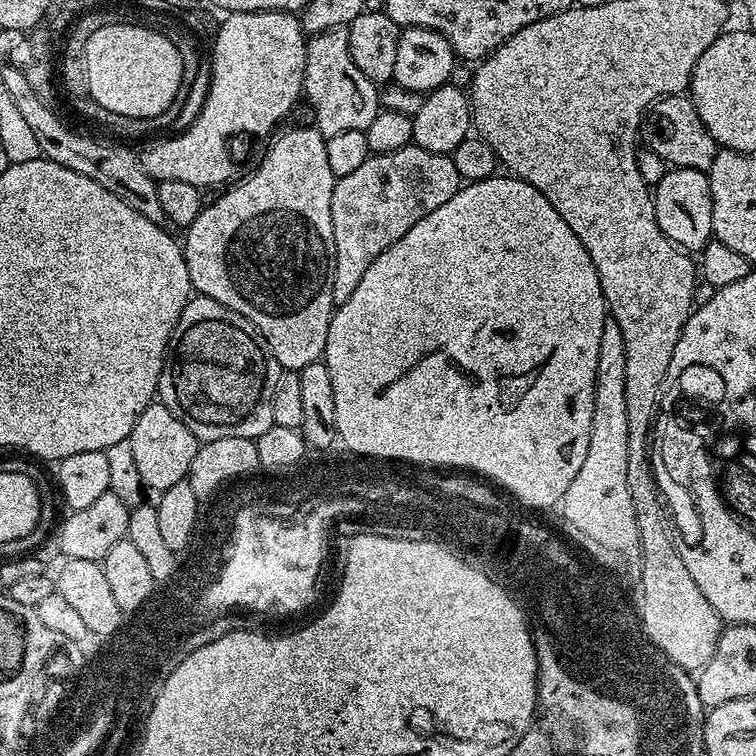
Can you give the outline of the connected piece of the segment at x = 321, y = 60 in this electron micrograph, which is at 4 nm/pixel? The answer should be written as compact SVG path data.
M347 27L319 32L307 41L303 95L312 103L312 112L316 115L314 127L325 138L346 130L364 132L382 111L377 85L366 78L366 74L354 66L354 58L350 58Z

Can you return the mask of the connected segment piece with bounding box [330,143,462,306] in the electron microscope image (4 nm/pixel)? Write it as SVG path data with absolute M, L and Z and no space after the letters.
M410 143L390 154L372 154L358 170L339 177L330 198L330 222L334 226L334 294L333 305L339 306L354 294L370 262L382 254L414 222L438 210L462 187L451 155L422 150Z

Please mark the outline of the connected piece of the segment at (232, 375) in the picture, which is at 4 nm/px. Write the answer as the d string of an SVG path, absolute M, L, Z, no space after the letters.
M196 294L189 299L172 331L168 355L164 357L164 369L160 375L158 400L168 407L178 422L182 422L195 434L197 441L218 438L255 440L257 436L266 434L273 423L270 398L274 394L280 371L280 364L272 359L256 327L249 320L222 306L222 302L214 302L214 298Z

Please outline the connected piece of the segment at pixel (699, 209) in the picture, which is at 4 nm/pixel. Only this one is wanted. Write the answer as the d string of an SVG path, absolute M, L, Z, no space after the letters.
M672 168L654 186L654 210L656 211L656 221L678 247L684 249L689 254L699 253L707 246L712 235L712 195L710 194L710 182L707 172L690 170L689 168Z

